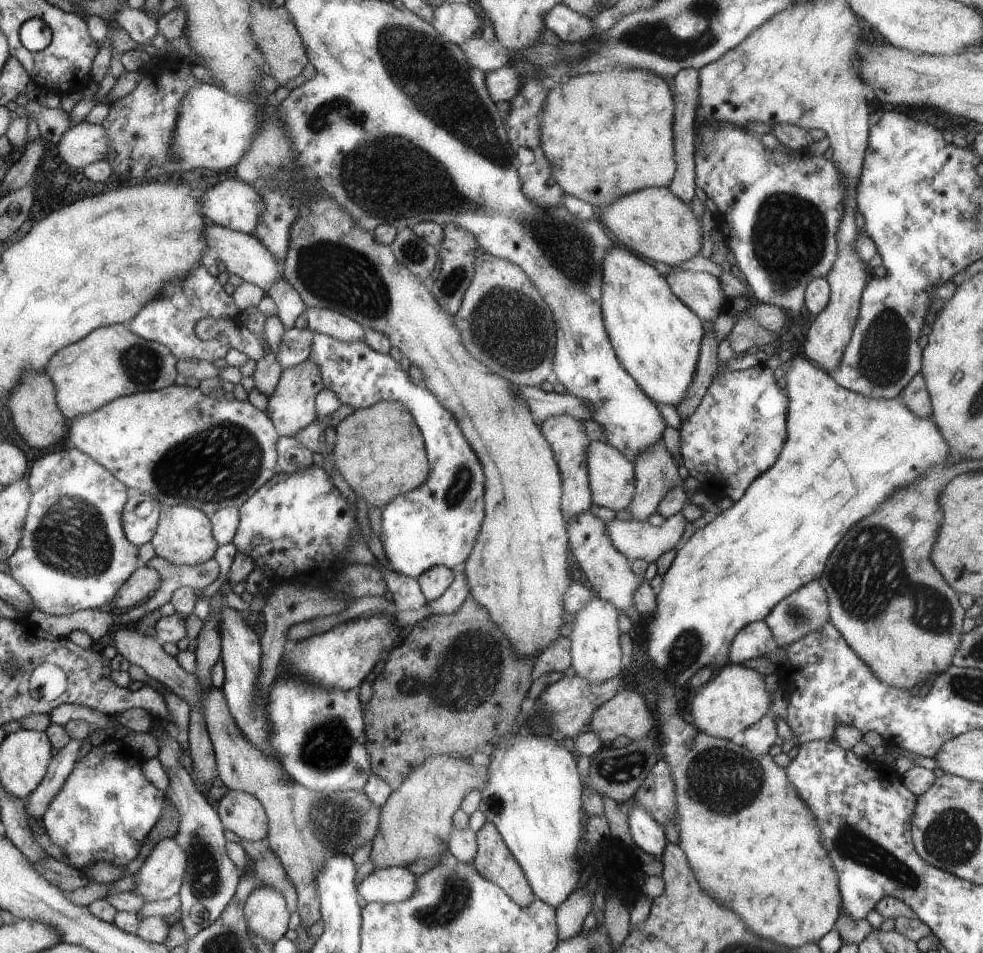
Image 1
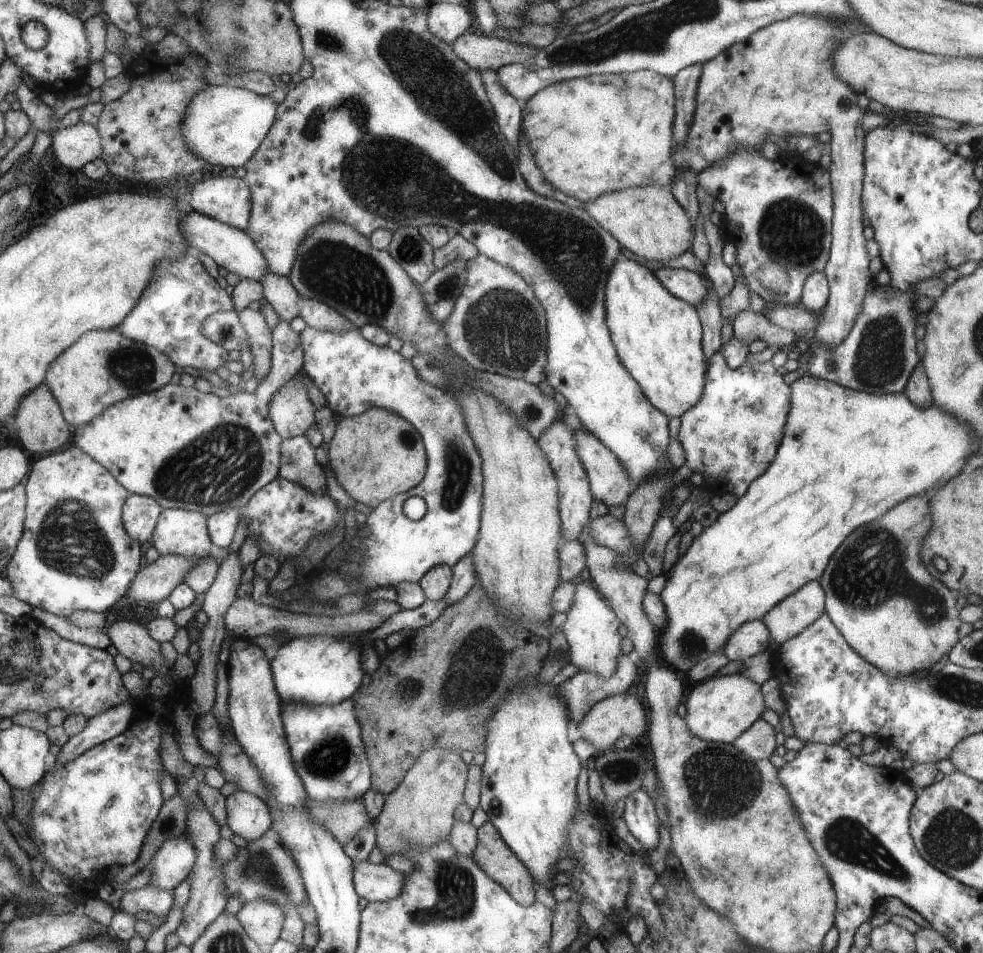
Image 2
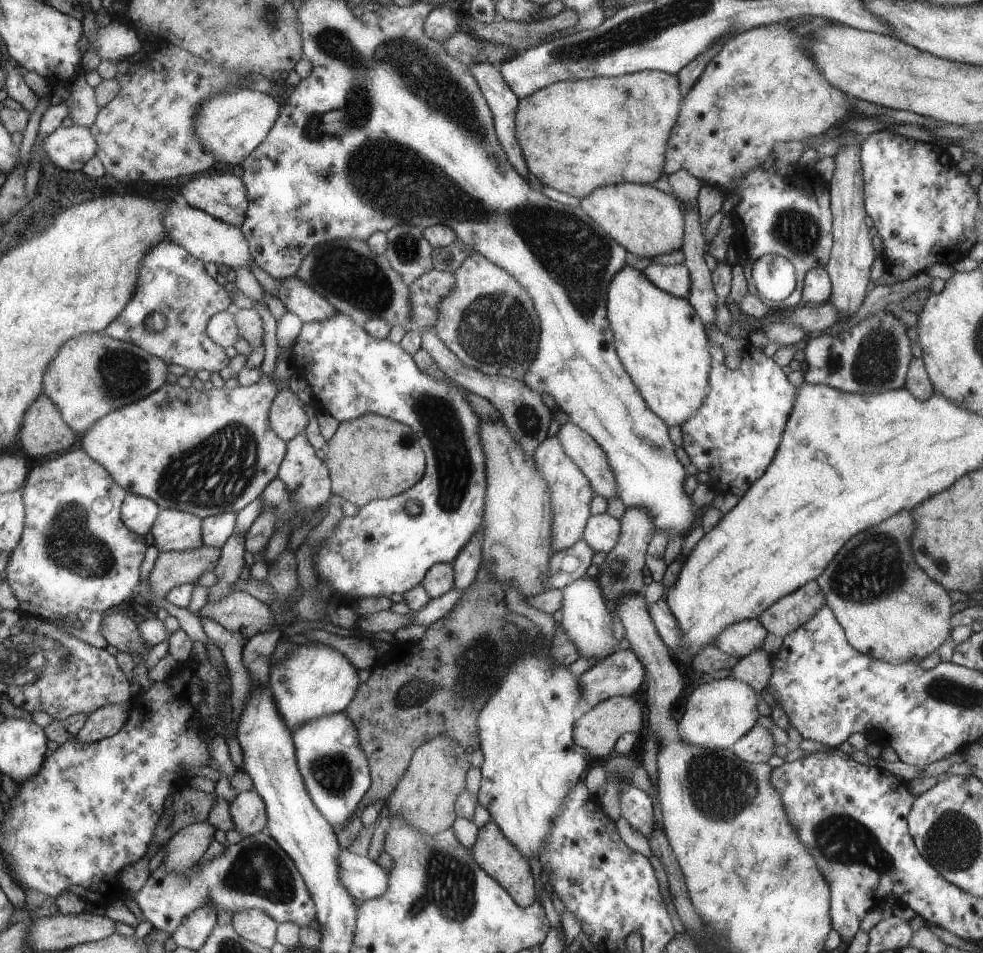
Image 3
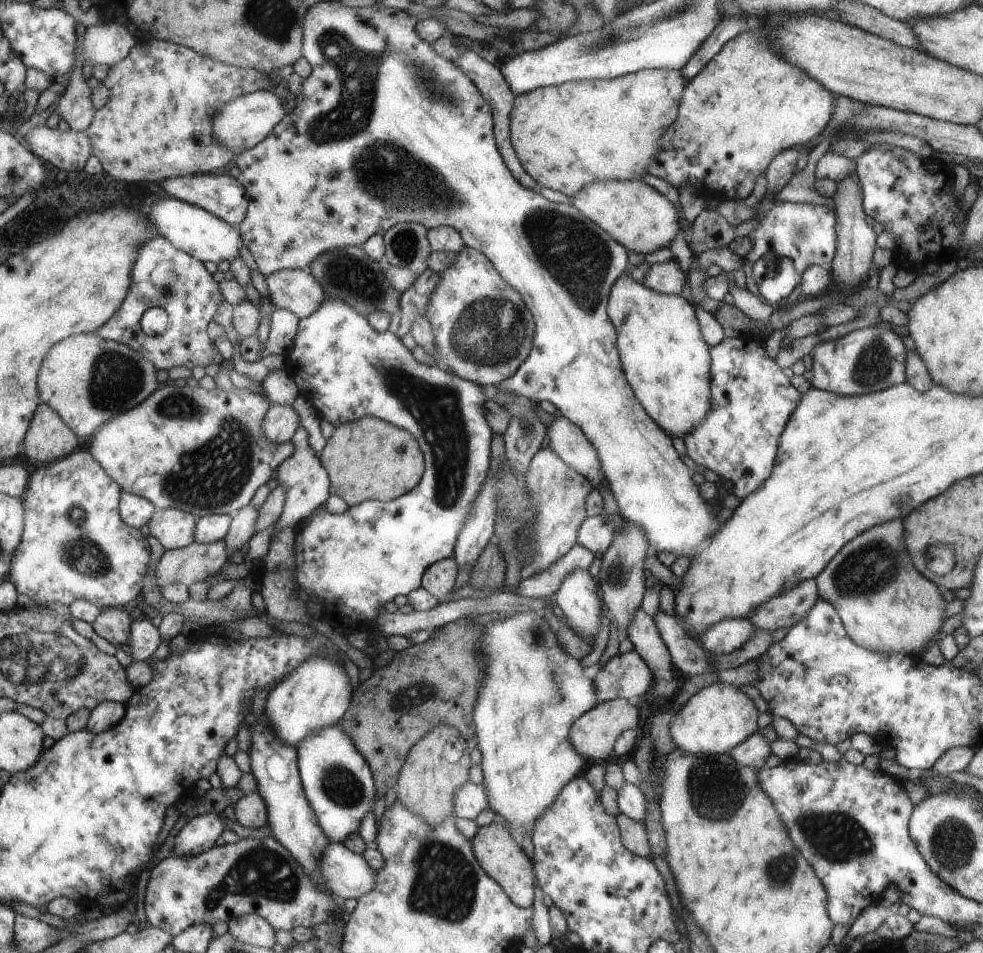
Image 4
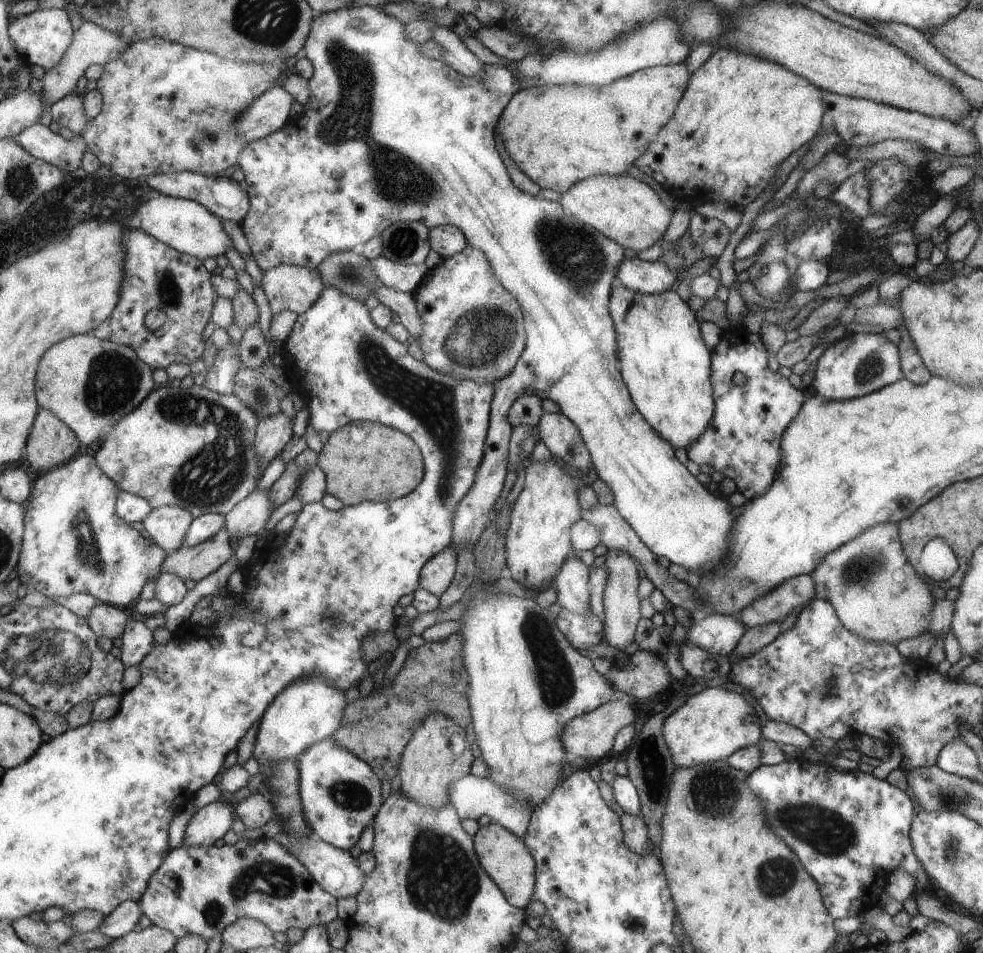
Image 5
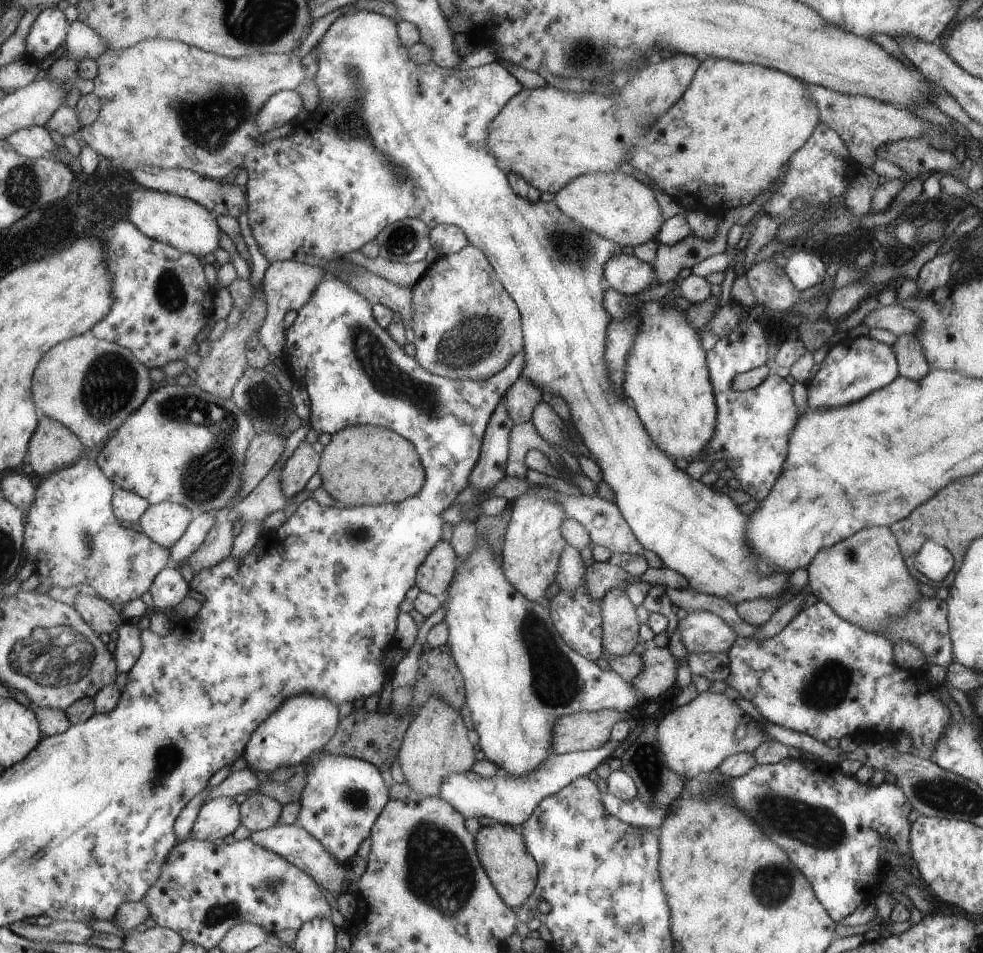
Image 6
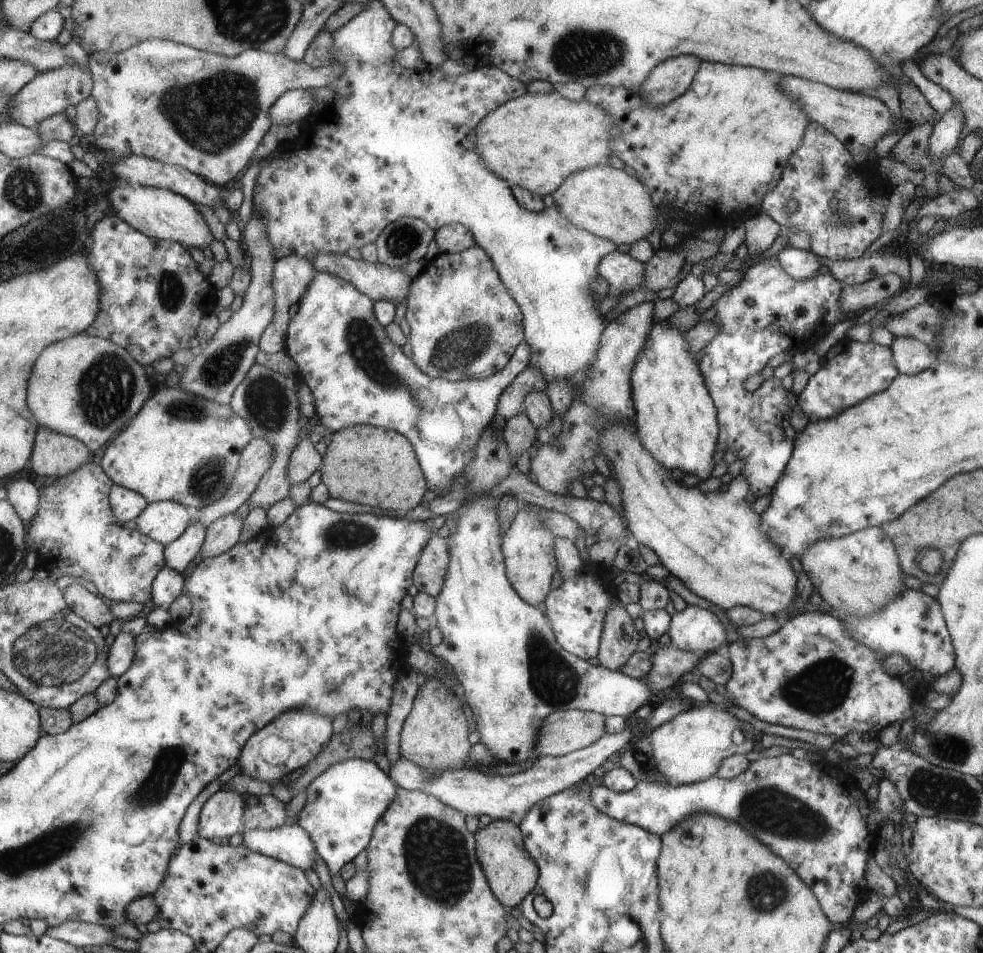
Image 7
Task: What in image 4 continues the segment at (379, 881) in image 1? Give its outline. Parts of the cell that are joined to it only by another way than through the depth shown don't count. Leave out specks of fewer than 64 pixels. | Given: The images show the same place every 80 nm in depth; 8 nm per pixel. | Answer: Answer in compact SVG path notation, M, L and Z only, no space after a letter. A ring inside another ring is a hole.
M342 843L330 844L321 859L321 873L334 896L358 900L377 884L377 870L364 855L350 851Z

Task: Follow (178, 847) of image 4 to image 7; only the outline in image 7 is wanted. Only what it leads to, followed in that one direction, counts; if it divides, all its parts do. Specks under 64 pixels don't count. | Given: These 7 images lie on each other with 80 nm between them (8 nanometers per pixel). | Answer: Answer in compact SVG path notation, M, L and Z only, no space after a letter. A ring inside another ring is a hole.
M222 787L206 800L200 812L198 834L205 840L228 838L244 829L247 802L238 792Z

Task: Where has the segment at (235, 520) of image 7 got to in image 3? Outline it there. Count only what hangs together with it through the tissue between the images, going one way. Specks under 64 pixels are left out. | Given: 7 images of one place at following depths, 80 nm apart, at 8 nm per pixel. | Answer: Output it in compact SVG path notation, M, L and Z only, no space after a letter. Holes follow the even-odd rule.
M206 545L186 552L160 553L148 578L150 590L156 598L166 598L173 588L194 584L203 572L214 571L220 558L222 549Z

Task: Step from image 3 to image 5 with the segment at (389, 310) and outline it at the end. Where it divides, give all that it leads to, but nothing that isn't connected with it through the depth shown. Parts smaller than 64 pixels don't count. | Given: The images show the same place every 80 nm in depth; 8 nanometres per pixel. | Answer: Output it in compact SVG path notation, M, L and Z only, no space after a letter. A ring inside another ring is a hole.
M354 250L340 251L330 255L324 262L320 263L314 270L317 271L319 278L325 287L336 287L340 292L366 302L374 298L375 292L383 285L371 265L371 259L356 253Z

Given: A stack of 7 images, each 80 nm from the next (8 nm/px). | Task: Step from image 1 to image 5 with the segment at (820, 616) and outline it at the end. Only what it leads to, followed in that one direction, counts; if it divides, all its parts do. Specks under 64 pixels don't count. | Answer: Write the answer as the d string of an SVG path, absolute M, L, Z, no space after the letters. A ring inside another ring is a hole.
M798 575L756 599L738 617L748 629L772 622L780 624L796 608L802 608L814 593L814 579L810 575Z

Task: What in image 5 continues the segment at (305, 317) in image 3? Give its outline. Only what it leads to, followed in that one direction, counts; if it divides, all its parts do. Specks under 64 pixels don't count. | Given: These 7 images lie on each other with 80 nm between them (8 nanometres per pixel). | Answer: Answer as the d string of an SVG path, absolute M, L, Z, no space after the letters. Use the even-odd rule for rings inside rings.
M278 265L263 271L261 282L272 314L306 312L319 299L324 287L316 270L294 265Z

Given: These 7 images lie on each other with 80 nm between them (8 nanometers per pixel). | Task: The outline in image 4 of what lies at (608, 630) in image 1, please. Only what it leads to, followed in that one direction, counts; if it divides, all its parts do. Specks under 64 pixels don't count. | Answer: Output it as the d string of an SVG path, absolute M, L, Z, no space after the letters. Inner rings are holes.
M574 569L552 595L554 604L562 609L565 624L592 646L602 626L604 604L599 594L596 578L588 570Z

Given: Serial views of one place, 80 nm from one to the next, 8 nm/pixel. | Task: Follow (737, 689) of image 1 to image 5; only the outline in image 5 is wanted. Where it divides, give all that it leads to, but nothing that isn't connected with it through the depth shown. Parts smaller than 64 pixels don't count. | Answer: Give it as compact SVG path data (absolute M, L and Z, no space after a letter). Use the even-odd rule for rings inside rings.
M706 687L665 718L662 732L675 766L688 768L715 763L741 748L758 743L761 725L756 708L740 693L724 687Z

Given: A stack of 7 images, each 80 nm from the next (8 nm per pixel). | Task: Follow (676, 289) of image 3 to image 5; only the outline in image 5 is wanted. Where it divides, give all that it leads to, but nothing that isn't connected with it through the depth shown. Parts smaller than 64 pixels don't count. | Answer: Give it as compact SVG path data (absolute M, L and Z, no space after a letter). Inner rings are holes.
M638 257L624 259L618 267L614 284L624 285L634 292L660 294L670 291L678 282L678 273L664 261L644 261Z

